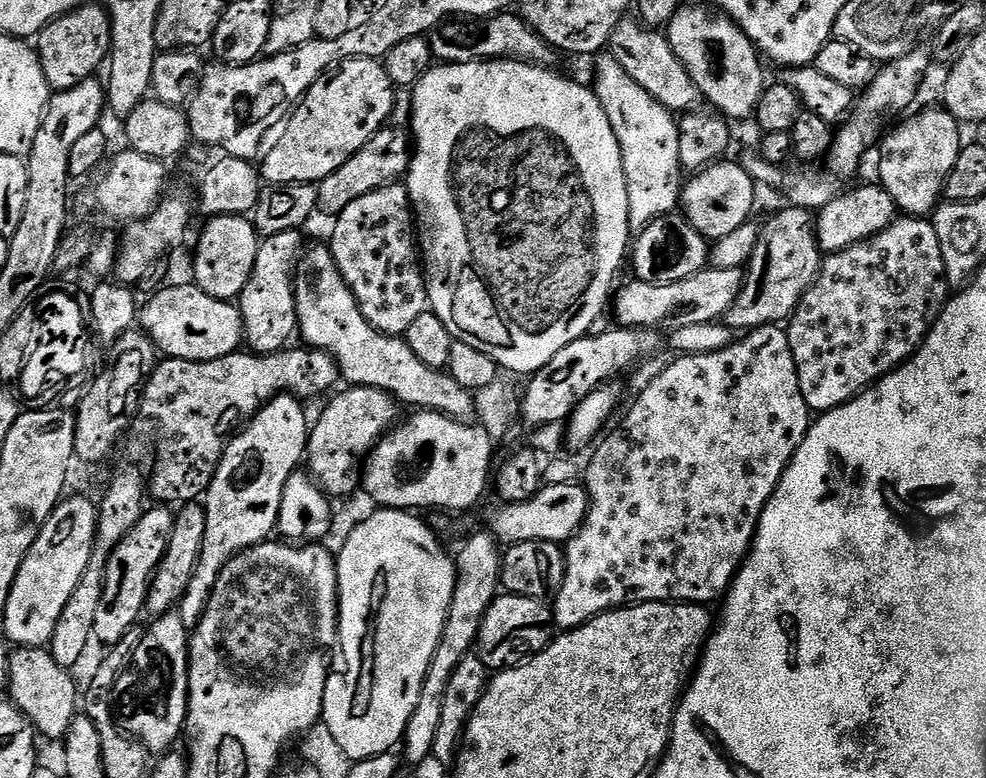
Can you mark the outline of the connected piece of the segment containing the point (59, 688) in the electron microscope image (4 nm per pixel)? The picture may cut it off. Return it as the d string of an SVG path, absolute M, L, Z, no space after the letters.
M17 647L8 658L7 695L17 710L31 722L41 737L48 740L63 741L68 735L72 719L78 715L78 688L72 681L73 673L54 662L47 647Z

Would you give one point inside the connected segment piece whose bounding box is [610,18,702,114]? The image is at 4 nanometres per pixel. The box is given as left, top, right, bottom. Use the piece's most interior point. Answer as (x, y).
(646, 55)

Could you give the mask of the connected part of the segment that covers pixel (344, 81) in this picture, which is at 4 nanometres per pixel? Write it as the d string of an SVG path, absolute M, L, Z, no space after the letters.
M357 58L346 60L343 64L332 69L331 72L324 75L310 90L306 93L303 100L296 105L294 111L289 115L286 121L288 133L273 146L263 157L264 168L262 164L262 176L268 184L314 184L319 185L338 166L342 166L370 138L374 138L381 128L385 127L390 121L392 107L395 105L395 94L397 87L392 83L390 77L386 74L383 63L380 60L366 60Z

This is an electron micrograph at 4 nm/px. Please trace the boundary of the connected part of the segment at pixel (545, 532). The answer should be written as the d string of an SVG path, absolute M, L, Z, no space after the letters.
M583 483L550 484L541 487L528 501L503 505L500 513L492 520L491 531L505 545L521 544L541 540L563 545L580 531L588 513L588 490Z

